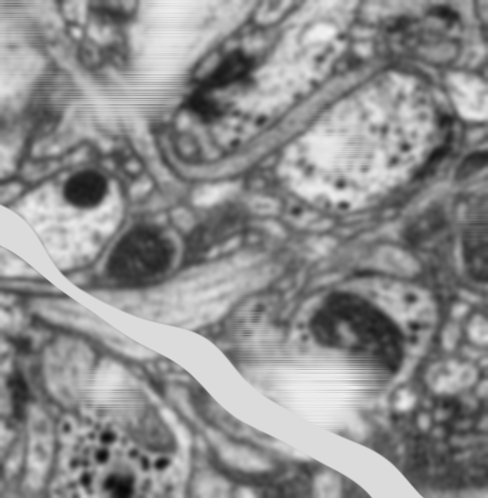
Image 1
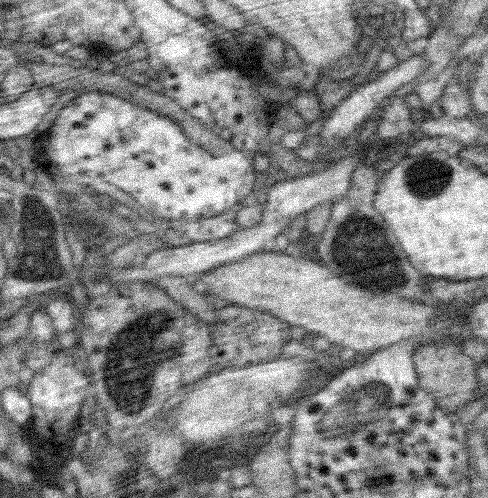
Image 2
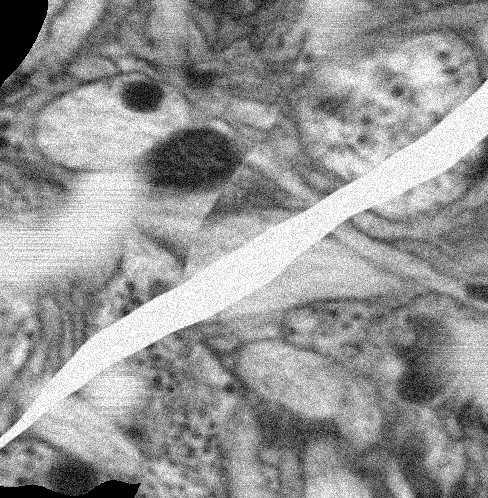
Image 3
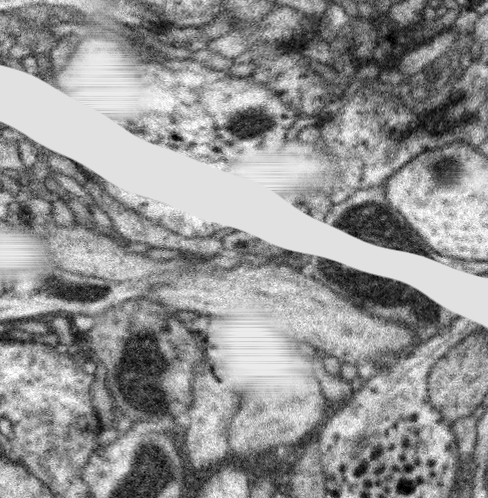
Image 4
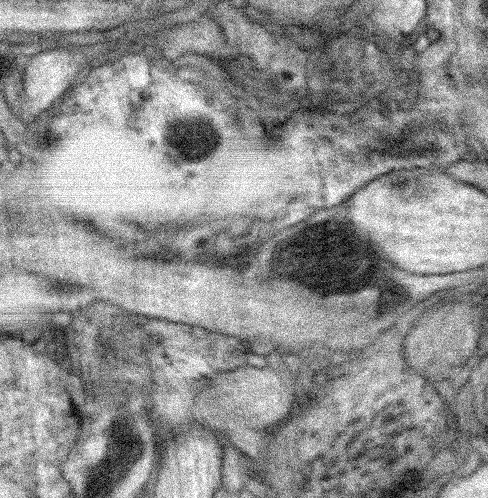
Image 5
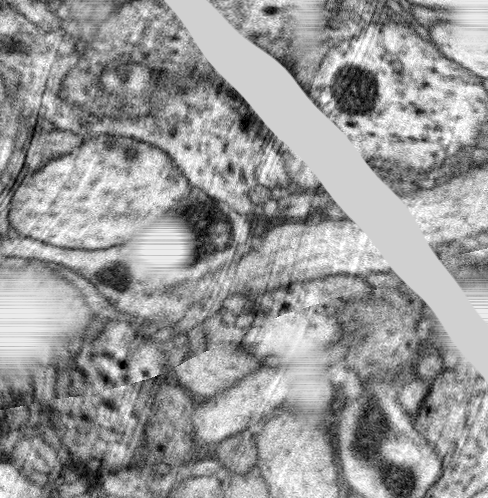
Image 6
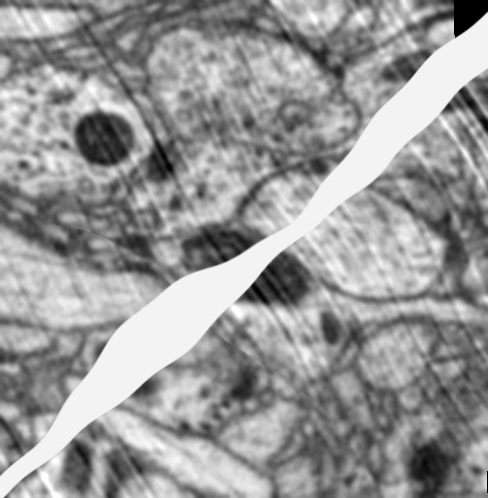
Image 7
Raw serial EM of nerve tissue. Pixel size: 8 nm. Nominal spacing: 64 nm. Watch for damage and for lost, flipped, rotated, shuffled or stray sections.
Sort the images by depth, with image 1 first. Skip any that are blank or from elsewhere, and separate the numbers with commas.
1, 2, 3, 4, 5, 6, 7

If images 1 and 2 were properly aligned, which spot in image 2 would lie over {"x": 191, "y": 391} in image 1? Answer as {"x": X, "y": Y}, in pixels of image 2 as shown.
{"x": 302, "y": 370}

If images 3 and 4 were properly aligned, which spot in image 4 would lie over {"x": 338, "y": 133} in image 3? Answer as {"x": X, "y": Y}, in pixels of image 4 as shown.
{"x": 247, "y": 150}

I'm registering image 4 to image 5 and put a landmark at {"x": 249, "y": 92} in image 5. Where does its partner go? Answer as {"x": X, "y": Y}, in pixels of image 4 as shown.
{"x": 316, "y": 68}

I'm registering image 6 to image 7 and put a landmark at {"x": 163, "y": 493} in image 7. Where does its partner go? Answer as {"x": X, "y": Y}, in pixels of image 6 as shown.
{"x": 285, "y": 426}

